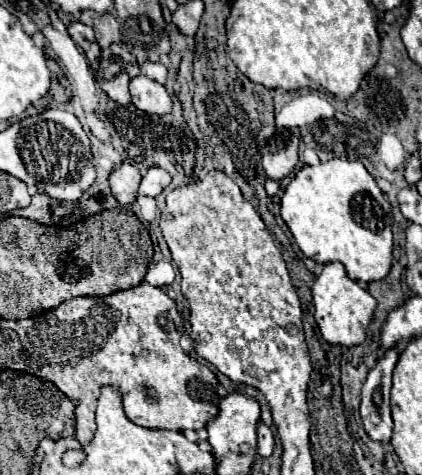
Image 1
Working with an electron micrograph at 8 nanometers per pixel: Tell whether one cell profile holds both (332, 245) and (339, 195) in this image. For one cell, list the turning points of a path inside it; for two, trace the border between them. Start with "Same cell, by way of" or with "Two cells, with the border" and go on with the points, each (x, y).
Same cell, by way of (323, 217)

